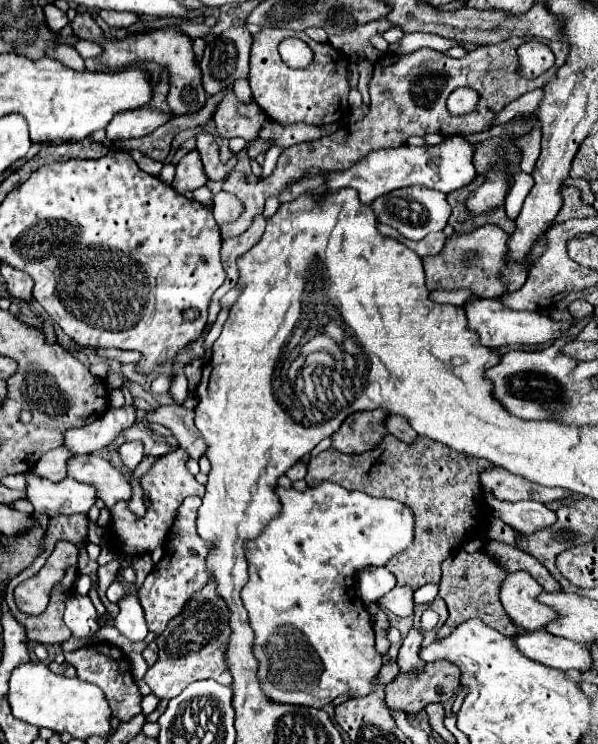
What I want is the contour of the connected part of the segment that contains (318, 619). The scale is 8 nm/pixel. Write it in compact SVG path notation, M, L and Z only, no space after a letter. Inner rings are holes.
M321 483L321 485L313 487L313 489L309 487L303 493L299 493L295 489L279 487L279 497L281 497L281 503L283 503L281 515L275 517L267 525L267 529L257 539L253 539L249 543L249 547L247 547L249 585L245 585L245 589L241 591L243 605L247 609L247 613L249 613L249 623L251 623L253 631L255 631L255 657L259 659L259 665L261 665L261 669L259 669L261 687L265 689L265 695L271 701L305 705L305 707L325 707L327 703L331 703L339 695L349 694L351 698L364 697L371 691L369 683L371 683L373 675L377 675L377 671L381 667L381 655L375 651L375 633L373 633L373 625L371 625L371 615L367 613L363 601L357 597L357 591L355 591L355 575L363 567L385 565L391 557L403 553L413 543L413 529L415 529L413 511L407 505L403 505L401 501L369 497L367 493L361 493L361 491L343 489L337 483Z

